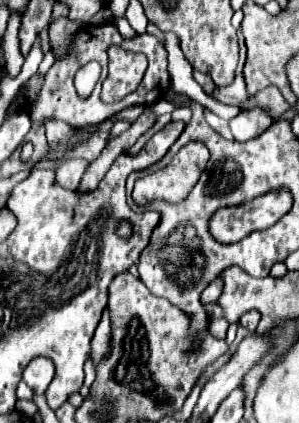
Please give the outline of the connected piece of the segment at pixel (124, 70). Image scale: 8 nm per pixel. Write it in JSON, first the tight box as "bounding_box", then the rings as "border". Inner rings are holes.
{"bounding_box":[101,45,147,102],"border":[[[116,45],[110,46],[107,53],[109,71],[107,80],[103,82],[101,98],[103,102],[117,102],[137,88],[147,70],[147,58]]]}

